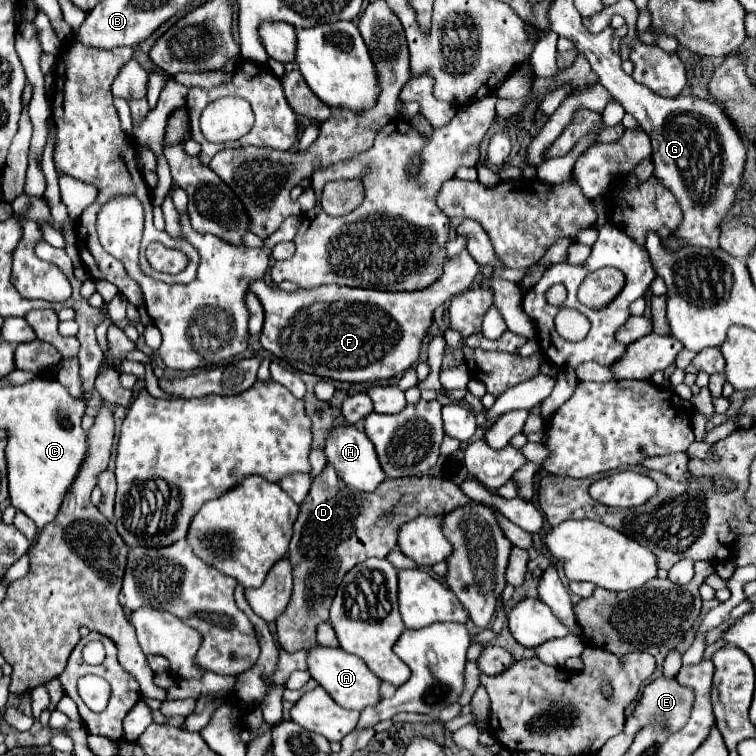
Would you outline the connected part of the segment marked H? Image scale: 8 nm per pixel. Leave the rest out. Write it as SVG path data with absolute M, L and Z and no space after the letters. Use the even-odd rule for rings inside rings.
M353 425L335 427L333 433L329 433L329 437L325 441L325 455L327 455L327 463L331 463L335 467L335 471L337 471L337 475L353 489L371 493L387 479L387 475L383 473L383 467L379 467L379 459L377 459L375 447L365 437L365 433L359 431Z

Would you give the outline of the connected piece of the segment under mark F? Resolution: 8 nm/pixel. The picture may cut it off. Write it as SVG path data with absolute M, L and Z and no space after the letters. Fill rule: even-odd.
M463 249L447 261L445 273L439 281L423 291L411 293L389 293L343 285L323 285L285 293L279 287L255 281L251 291L259 297L265 309L261 345L289 367L323 379L345 383L389 381L391 377L411 369L419 359L421 343L429 333L435 309L447 299L467 291L477 275L479 265L467 249Z

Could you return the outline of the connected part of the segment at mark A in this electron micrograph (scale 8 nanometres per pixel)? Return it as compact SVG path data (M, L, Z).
M317 645L315 649L309 651L309 673L311 677L345 709L355 709L355 711L363 711L365 707L375 707L381 701L379 695L379 677L375 677L375 673L371 673L371 669L365 665L363 659L343 651L341 647L331 649L331 647L323 647Z

